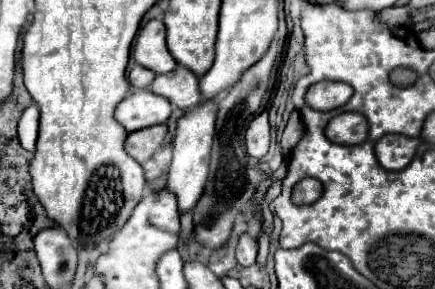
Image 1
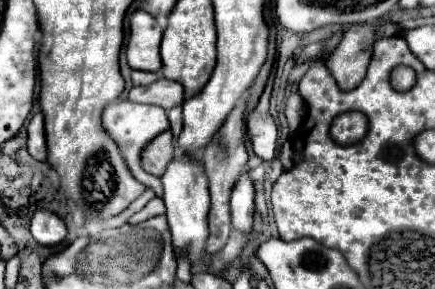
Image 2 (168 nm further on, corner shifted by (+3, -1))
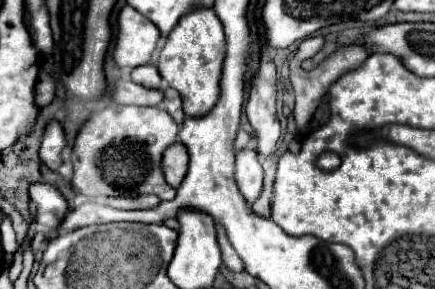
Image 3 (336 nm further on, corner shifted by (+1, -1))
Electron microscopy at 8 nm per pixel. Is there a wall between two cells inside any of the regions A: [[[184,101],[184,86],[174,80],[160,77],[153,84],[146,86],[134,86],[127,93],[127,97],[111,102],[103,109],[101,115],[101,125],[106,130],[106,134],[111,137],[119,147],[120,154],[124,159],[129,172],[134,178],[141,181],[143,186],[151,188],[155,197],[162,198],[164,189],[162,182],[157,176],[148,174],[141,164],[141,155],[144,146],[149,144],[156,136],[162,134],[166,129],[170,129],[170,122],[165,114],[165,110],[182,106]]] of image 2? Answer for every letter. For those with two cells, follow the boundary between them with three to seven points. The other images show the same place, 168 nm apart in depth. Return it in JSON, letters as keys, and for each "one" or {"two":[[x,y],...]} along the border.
{"A":{"two":[[125,99],[136,103],[158,105],[164,110]]}}

